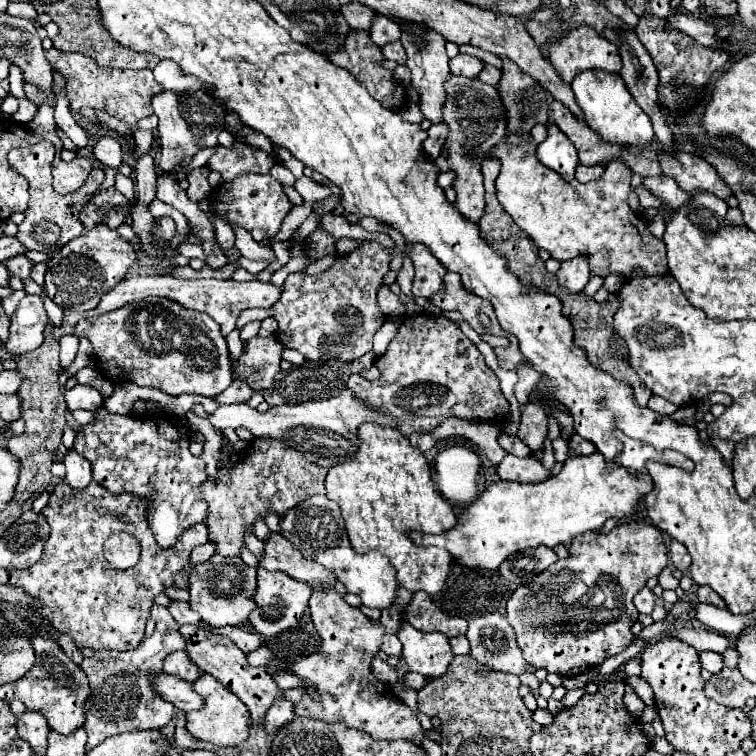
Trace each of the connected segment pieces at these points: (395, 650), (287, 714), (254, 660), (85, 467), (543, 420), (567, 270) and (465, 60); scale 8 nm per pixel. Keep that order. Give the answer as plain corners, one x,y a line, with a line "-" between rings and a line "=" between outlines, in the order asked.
385,635
381,651
385,651
387,655
395,655
395,657
399,657
399,655
401,655
401,643
399,643
397,635
=
279,699
279,703
271,705
271,709
267,711
267,717
265,717
265,731
269,735
275,733
279,727
283,727
285,723
289,723
295,717
291,707
293,707
293,703
285,701
285,699
=
265,647
247,653
249,665
255,665
255,667
263,667
263,663
267,663
267,659
271,659
271,651
267,651
=
69,449
67,455
63,457
63,463
67,467
67,475
65,475
65,483
71,485
73,489
85,489
93,477
91,477
91,463
79,455
77,451
=
539,401
521,407
521,423
517,429
517,437
525,441
533,453
545,447
543,443
547,439
547,413
=
585,255
573,257
569,261
561,263
561,269
557,271
557,279
563,287
567,287
571,293
581,293
591,277
589,263
=
457,55
449,61
449,65
451,65
451,75
463,75
463,77
475,77
483,69
483,63
471,55

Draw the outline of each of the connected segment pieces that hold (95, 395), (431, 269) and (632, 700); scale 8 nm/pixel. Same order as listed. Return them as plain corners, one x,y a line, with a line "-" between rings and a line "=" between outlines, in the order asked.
75,385
73,389
65,391
65,403
69,411
75,409
87,409
87,411
97,411
103,405
103,397
97,389
87,387
87,385
=
423,245
411,247
409,257
415,265
413,295
431,297
435,291
439,291
439,287
443,287
443,277
447,271
=
625,683
625,707
635,717
641,717
641,711
645,709
645,703
637,697
637,693
627,683

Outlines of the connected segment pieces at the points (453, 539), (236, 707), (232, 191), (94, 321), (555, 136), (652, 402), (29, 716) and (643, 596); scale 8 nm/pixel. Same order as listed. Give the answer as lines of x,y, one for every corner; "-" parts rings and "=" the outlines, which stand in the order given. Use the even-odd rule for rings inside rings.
633,439
633,443
623,445
622,452
615,460
622,461
605,461
603,455
593,453
589,457
569,457
565,461
565,467
561,469
561,473
553,475
551,479
547,479
547,483
513,483
513,481
495,481
491,483
477,501
473,501
465,513
461,515
461,521
457,521
455,527
451,527
445,533
439,535
427,535
427,533
419,533
419,531
409,531
407,537
417,545
417,547
439,547
451,553
453,563
469,567
469,569
487,569
487,571
495,571
499,569
499,565
509,559
515,553
523,553
527,549
535,549
539,545
545,545
549,549
553,549
555,545
567,545
575,535
585,533
585,531
595,531
601,529
603,523
609,517
625,517
631,515
637,509
637,501
647,495
653,489
651,477
645,473
646,460
650,459
649,445
644,445
638,440
-
627,469
637,469
637,477
629,475
=
203,673
195,683
195,691
203,695
207,707
203,711
191,711
187,713
187,731
201,741
209,741
219,747
237,747
249,737
249,711
243,701
239,701
231,691
227,691
213,675
=
239,175
231,183
223,183
219,189
213,189
209,195
213,209
229,223
245,227
255,241
263,241
267,237
277,235
281,221
291,209
291,203
281,187
271,175
=
151,297
91,319
81,319
73,335
91,341
97,367
111,383
125,379
169,395
195,393
215,397
233,381
227,343
215,319
205,313
187,311
169,299
=
549,125
547,139
537,147
537,159
557,171
565,181
573,181
575,167
579,165
573,143
557,125
=
653,395
653,397
649,399
649,407
651,407
653,411
661,413
661,415
673,415
673,413
679,409
679,407
675,407
671,401
667,401
667,399
659,397
659,395
=
25,711
21,717
17,717
17,733
29,741
29,745
35,749
35,753
45,755
47,749
47,733
49,733
49,725
47,719
41,711
=
647,587
635,595
635,607
637,607
637,611
639,611
641,615
651,615
651,611
653,611
653,607
655,607
655,601
657,601
657,597
655,597
653,591
647,589

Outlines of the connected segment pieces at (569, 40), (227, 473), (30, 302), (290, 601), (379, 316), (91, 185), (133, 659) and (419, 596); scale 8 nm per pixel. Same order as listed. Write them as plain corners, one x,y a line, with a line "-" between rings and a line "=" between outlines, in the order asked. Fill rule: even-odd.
579,25
577,29
569,31
559,41
555,41
549,47
549,61
555,65
555,69
559,71
559,75
563,77
565,83
571,83
575,79
575,75
585,69
603,69
609,73
621,71
619,49
611,41
607,41
603,35
599,35
595,29
591,29
589,25
=
253,439
235,465
231,461
227,467
221,467
215,479
207,477
199,487
207,501
207,517
203,525
209,531
209,541
217,547
215,551
223,557
239,557
245,547
245,533
253,531
253,523
257,519
265,519
267,513
283,517
289,509
307,501
311,495
323,495
325,475
327,469
309,463
303,453
291,449
281,439
=
25,295
11,317
11,335
5,343
5,351
23,355
37,349
43,343
43,329
49,323
49,315
43,307
43,299
37,295
=
243,551
241,559
249,567
255,567
257,569
257,589
255,589
255,593
251,597
257,603
257,609
251,611
251,615
249,615
249,627
253,631
261,633
263,637
273,637
273,635
277,635
277,633
293,627
301,619
303,611
307,609
307,601
311,597
311,589
307,587
307,583
299,583
299,581
291,579
285,573
271,573
267,569
263,569
257,563
255,555
249,553
249,551
=
363,243
357,251
343,255
337,263
317,275
291,273
285,279
283,299
269,309
253,308
241,312
236,328
248,322
273,317
279,323
279,341
297,349
307,361
355,361
371,351
373,335
387,321
377,305
377,287
383,285
383,275
389,271
391,253
381,243
=
49,141
37,143
33,147
27,149
13,149
9,151
9,163
13,165
13,169
17,173
21,173
27,181
29,181
29,207
25,211
25,221
19,225
19,233
17,239
33,249
33,251
43,251
43,253
57,253
63,245
67,245
71,239
75,239
77,235
83,233
83,225
79,223
79,211
83,209
83,205
87,203
87,199
91,199
91,195
95,191
99,191
99,185
103,183
105,175
99,167
95,167
89,175
89,179
85,181
85,185
67,195
61,197
59,193
55,193
53,185
51,185
51,163
53,163
53,145
-
31,227
37,229
31,229
=
153,605
151,615
147,619
145,637
133,651
95,651
93,657
85,657
81,669
85,671
91,687
91,695
87,699
87,721
85,731
89,735
87,749
99,745
107,737
121,735
127,731
141,729
163,729
173,717
173,705
167,703
153,687
151,677
161,671
163,659
183,649
183,637
179,635
179,625
171,619
171,613
163,605
=
417,591
413,595
411,611
405,613
405,619
407,619
407,623
411,623
415,629
419,629
423,633
439,631
439,633
445,633
447,637
455,637
455,631
459,633
459,629
463,629
461,633
465,633
465,629
467,629
465,619
445,615
439,607
435,607
435,603
423,591

